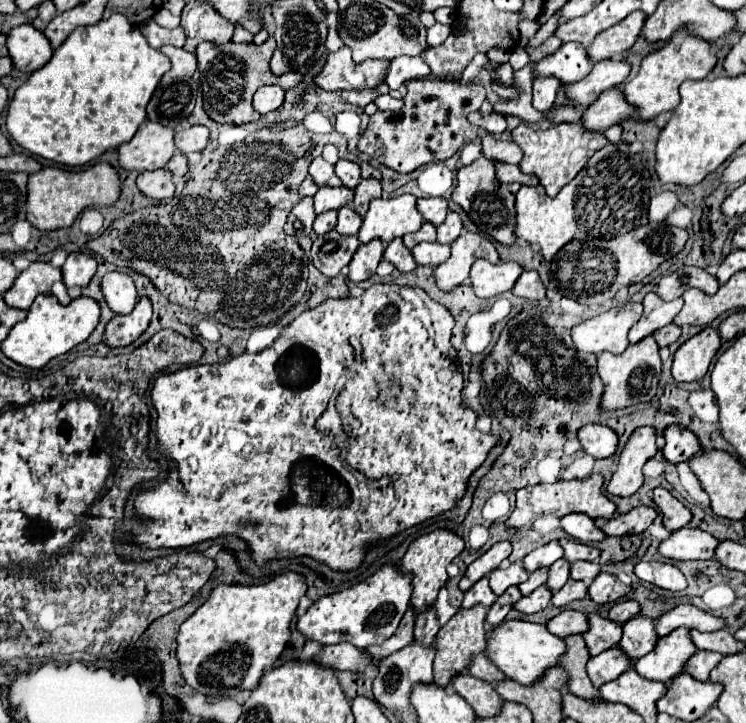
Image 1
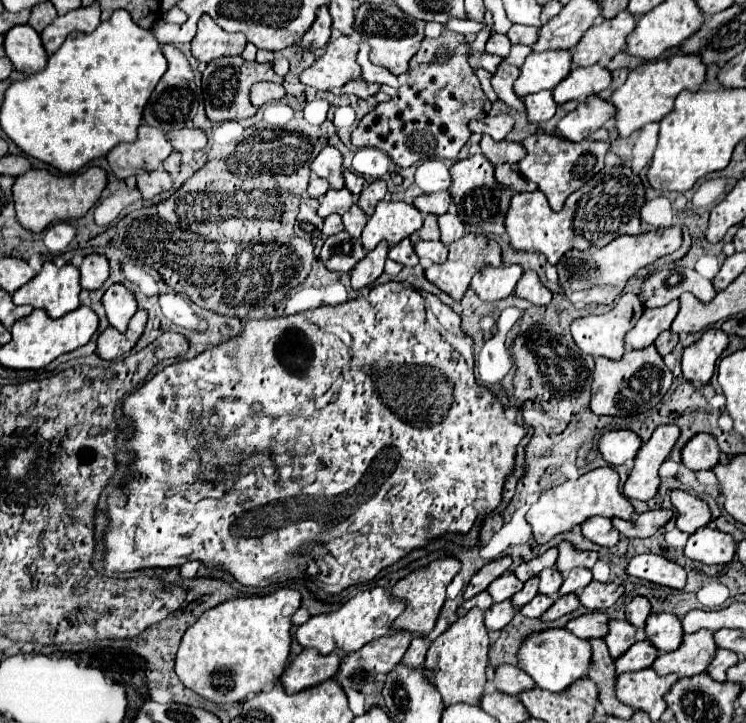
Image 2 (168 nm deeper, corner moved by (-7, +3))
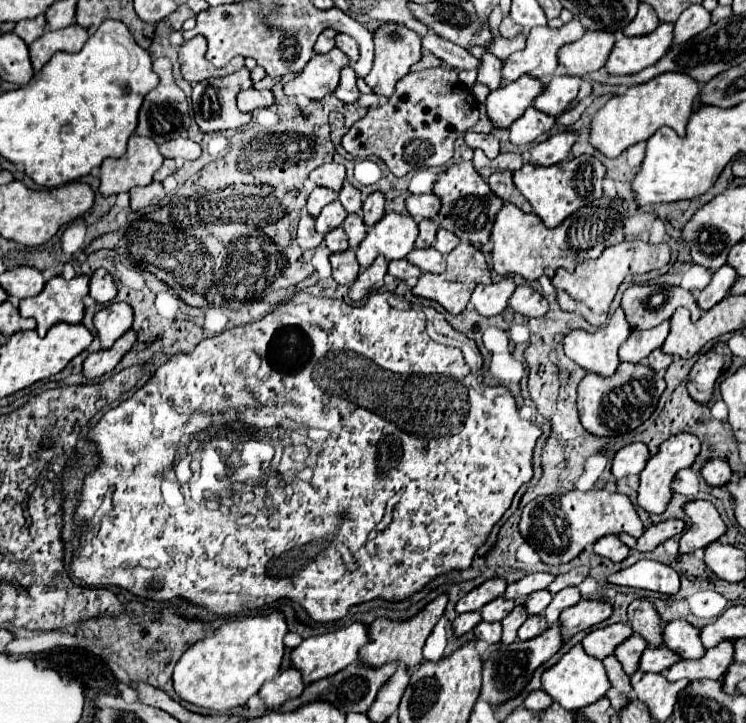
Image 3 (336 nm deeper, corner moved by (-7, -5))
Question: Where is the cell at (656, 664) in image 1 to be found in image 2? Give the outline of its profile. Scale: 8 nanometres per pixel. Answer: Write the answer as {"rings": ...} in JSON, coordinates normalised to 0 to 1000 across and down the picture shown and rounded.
{"rings":[[[937,870],[926,878],[916,878],[910,898],[883,906],[875,917],[875,925],[883,934],[905,931],[910,936],[926,936],[948,925],[953,909],[958,906],[958,898],[961,895],[956,887],[956,873]]]}

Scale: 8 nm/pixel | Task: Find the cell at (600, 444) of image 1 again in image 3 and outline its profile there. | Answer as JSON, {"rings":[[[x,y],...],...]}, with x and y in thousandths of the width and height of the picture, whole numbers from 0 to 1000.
{"rings":[[[846,613],[846,615],[835,618],[832,624],[827,624],[819,651],[827,663],[849,657],[849,654],[859,654],[862,646],[867,643],[870,632],[873,632],[873,627],[865,613]]]}

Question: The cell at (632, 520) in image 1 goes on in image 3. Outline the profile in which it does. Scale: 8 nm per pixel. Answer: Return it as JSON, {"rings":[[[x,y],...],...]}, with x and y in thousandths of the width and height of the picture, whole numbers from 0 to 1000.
{"rings":[[[897,718],[897,721],[886,721],[870,732],[865,732],[865,737],[857,746],[849,746],[838,737],[838,740],[832,740],[832,748],[851,762],[875,762],[881,754],[891,751],[894,746],[899,746],[916,734],[918,734],[918,721]]]}

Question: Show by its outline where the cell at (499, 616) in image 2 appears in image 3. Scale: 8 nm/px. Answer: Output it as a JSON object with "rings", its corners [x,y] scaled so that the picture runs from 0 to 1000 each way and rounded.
{"rings":[[[645,859],[637,870],[634,870],[639,884],[647,884],[653,889],[669,889],[672,887],[672,862],[650,862]]]}

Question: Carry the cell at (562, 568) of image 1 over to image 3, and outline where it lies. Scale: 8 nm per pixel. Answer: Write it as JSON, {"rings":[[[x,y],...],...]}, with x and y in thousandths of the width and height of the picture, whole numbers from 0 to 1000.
{"rings":[[[733,815],[717,817],[704,828],[704,842],[706,851],[725,851],[731,845],[731,840],[739,834],[739,820]]]}

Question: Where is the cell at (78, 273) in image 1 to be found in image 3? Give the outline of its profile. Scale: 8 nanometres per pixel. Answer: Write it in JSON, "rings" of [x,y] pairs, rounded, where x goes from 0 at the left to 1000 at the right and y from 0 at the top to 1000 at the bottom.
{"rings":[[[130,372],[122,383],[122,411],[130,416],[130,419],[149,419],[157,408],[157,391],[154,391],[154,383],[141,375],[141,372]]]}

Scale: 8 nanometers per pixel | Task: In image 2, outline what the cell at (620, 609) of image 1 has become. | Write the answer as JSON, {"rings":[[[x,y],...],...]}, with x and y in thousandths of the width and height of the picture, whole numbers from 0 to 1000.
{"rings":[[[851,826],[840,840],[838,840],[838,851],[840,851],[840,859],[851,867],[862,867],[865,864],[865,856],[870,853],[873,848],[873,837],[865,826]]]}

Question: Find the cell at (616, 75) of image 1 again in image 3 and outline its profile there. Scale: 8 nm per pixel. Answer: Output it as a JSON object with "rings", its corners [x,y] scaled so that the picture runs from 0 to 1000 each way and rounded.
{"rings":[[[739,107],[739,112],[731,115],[728,126],[717,134],[714,148],[733,159],[752,159],[763,151],[768,151],[776,137],[792,131],[792,112],[784,107]]]}

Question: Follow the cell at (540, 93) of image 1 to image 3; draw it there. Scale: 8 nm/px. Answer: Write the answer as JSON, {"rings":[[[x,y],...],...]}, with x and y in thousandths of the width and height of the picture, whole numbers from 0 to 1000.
{"rings":[[[709,148],[682,178],[682,195],[690,201],[714,198],[720,189],[733,184],[744,173],[744,162],[733,162],[720,151]]]}

